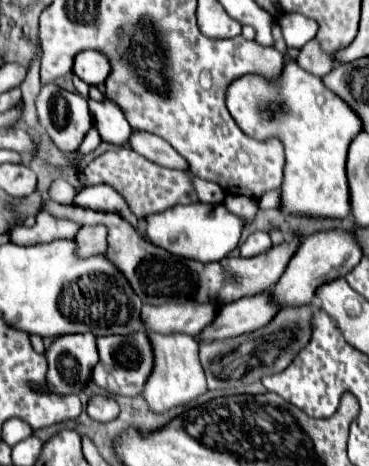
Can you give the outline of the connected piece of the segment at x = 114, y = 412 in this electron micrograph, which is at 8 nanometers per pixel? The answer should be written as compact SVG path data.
M92 396L88 400L88 416L98 422L110 422L118 416L118 402L112 396Z

